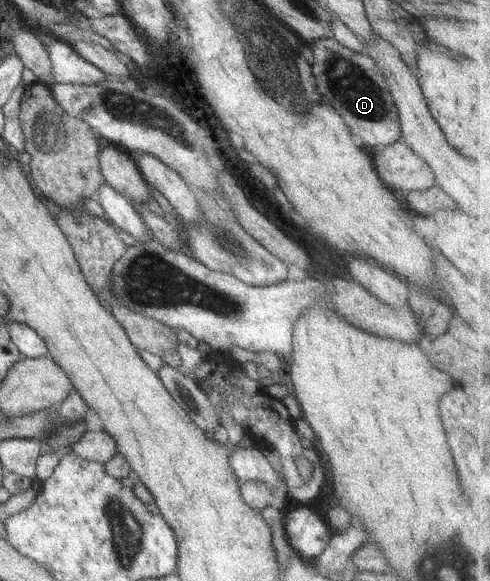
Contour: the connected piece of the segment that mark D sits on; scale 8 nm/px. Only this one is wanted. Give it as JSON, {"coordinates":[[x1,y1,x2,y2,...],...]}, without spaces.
{"coordinates":[[333,36,307,43,313,54,311,72,316,77,318,91,344,119,353,134,360,136,365,146,380,148,396,143,402,136,398,107,389,91,386,79,376,61,366,53,354,52]]}

